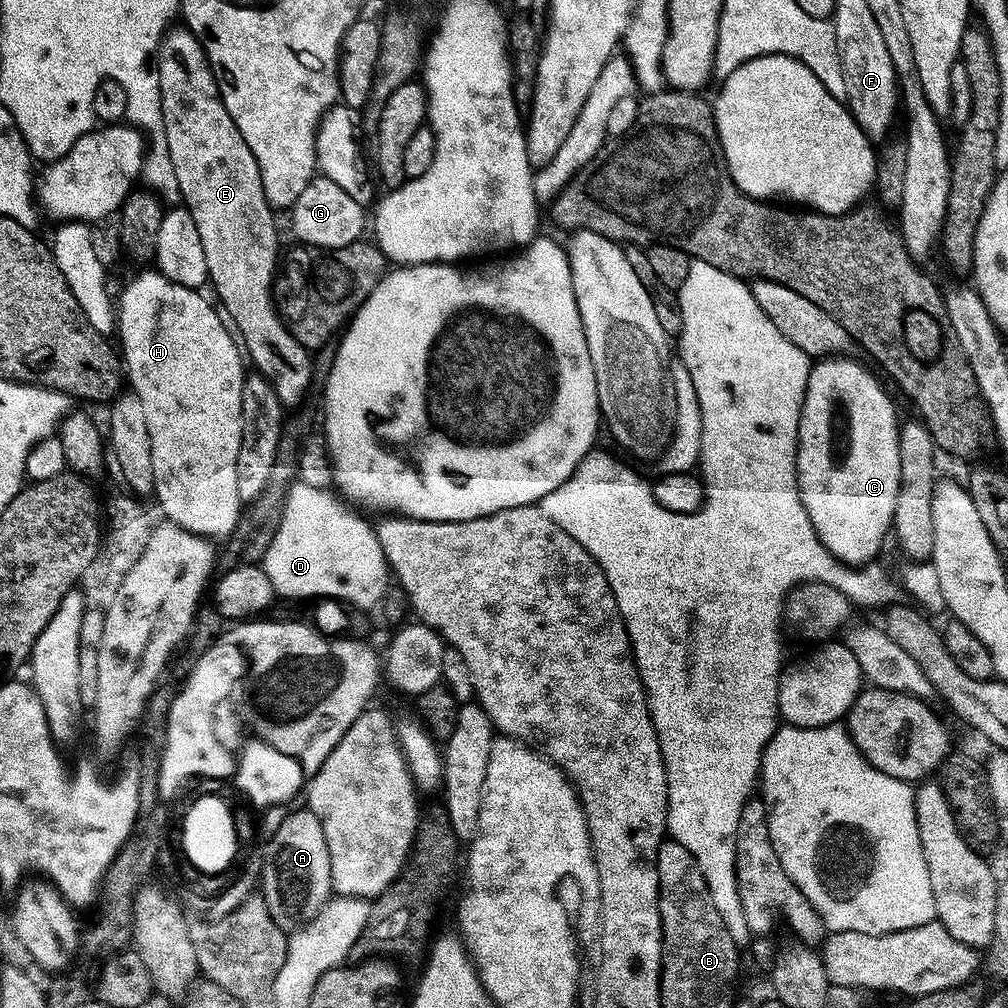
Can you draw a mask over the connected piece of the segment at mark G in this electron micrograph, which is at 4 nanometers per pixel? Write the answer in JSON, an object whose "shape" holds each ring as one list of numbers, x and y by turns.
{"shape":[[317,176,306,188,302,197,291,209,292,228,299,243,307,247,322,248,328,251,344,249,346,246,359,243,365,236,366,214,365,207,354,202,340,186,330,179]]}

